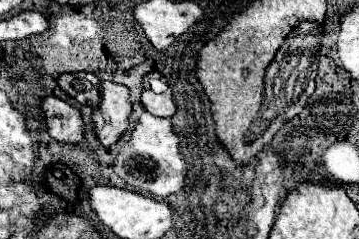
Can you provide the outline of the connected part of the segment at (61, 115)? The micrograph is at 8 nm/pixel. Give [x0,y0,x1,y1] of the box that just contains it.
[43,97,85,143]

